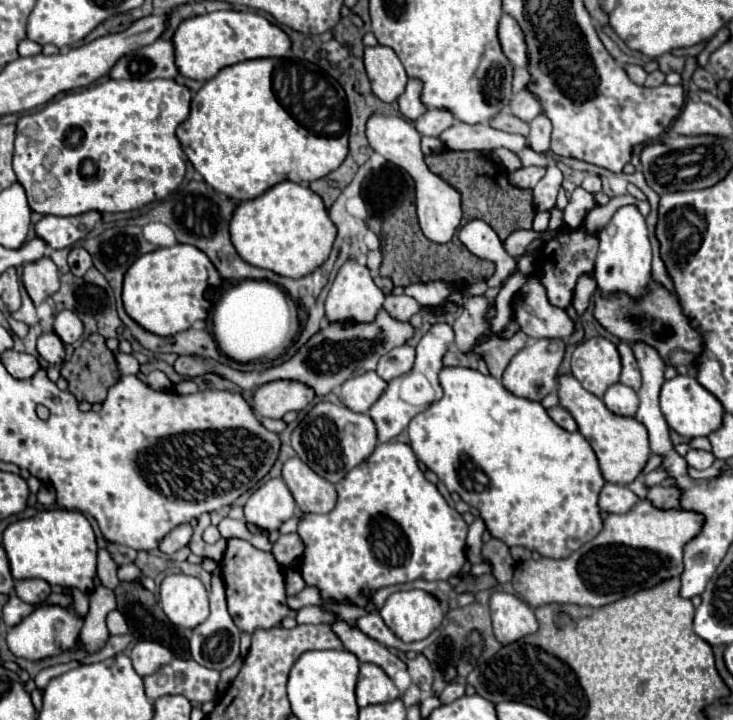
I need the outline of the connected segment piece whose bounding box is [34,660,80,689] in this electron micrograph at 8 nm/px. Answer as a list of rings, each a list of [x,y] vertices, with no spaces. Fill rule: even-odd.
[[[73,660],[66,664],[55,665],[41,670],[34,678],[36,687],[39,689],[44,689],[49,683],[50,679],[52,679],[52,677],[57,677],[58,675],[61,675],[62,673],[65,673],[71,669],[74,669],[79,665],[80,664],[78,661]]]

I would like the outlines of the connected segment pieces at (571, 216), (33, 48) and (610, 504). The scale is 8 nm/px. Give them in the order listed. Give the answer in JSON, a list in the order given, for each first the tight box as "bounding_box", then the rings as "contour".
[{"bounding_box":[562,187,596,229],"contour":[[[576,187],[570,201],[568,201],[568,207],[564,211],[564,223],[562,227],[564,229],[576,229],[582,225],[584,217],[588,215],[588,211],[592,211],[596,207],[596,199],[592,193],[584,191],[582,187]]]},{"bounding_box":[18,39,42,57],"contour":[[[24,39],[24,41],[20,41],[20,45],[18,45],[18,53],[20,53],[20,57],[28,57],[28,55],[38,55],[40,51],[42,51],[42,47],[40,47],[38,43],[30,41],[30,39]]]},{"bounding_box":[598,483,638,513],"contour":[[[606,483],[598,495],[598,507],[602,513],[622,513],[630,511],[638,503],[638,497],[624,485]]]}]

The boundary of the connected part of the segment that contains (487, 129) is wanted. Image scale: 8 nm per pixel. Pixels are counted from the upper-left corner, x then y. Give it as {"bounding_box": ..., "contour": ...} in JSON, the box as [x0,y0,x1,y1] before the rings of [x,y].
{"bounding_box":[438,121,526,153],"contour":[[[456,121],[438,139],[448,151],[494,151],[506,147],[514,153],[520,153],[526,147],[526,139],[522,135],[498,131],[486,123],[468,125]]]}

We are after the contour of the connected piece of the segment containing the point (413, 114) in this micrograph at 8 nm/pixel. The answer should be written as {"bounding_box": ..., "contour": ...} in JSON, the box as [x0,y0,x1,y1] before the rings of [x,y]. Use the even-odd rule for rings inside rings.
{"bounding_box":[398,79,426,121],"contour":[[[410,79],[406,85],[406,91],[398,99],[402,115],[412,121],[426,111],[426,107],[422,107],[422,101],[420,101],[420,91],[422,91],[422,83],[418,83],[418,79]]]}

